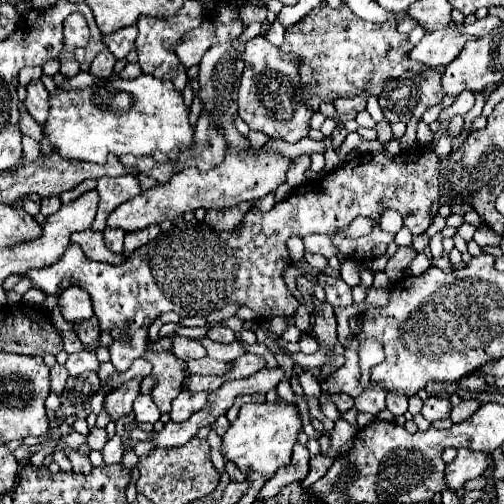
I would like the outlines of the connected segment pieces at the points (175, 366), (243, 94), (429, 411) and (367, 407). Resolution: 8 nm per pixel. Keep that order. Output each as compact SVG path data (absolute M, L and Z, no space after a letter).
M150 348L144 352L144 358L152 364L152 376L156 378L150 396L160 408L160 412L168 414L172 408L172 400L182 390L182 382L186 376L186 362L174 358L172 352L154 352Z
M262 36L246 42L246 50L242 54L244 72L238 88L238 116L250 126L250 130L258 130L268 134L270 138L280 138L286 142L298 142L308 136L312 110L300 100L300 80L298 80L298 58L294 54L284 54L276 46L272 46Z
M426 398L424 400L424 408L422 408L422 416L428 420L428 422L434 422L434 420L442 420L442 418L450 418L450 410L452 410L452 404L448 398Z
M368 384L364 388L364 392L354 399L354 406L360 412L370 412L370 414L378 414L380 410L386 408L387 392L382 388L382 384Z

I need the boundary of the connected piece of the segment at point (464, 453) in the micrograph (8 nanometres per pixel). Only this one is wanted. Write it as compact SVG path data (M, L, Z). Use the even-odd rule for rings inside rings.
M460 448L456 460L446 466L448 486L452 490L462 488L466 480L472 480L472 478L482 476L486 472L488 464L490 464L488 454L474 452L474 450L468 450L468 448Z

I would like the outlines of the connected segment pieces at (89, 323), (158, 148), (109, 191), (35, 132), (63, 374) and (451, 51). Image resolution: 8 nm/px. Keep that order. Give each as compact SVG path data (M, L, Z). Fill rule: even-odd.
M90 318L90 320L82 320L78 324L74 324L74 332L78 334L78 338L82 340L82 344L88 346L98 346L101 330L98 328L98 318Z
M142 74L136 80L102 80L78 92L58 88L54 94L50 94L50 116L44 124L44 132L50 136L50 144L62 158L96 164L104 164L108 154L170 154L172 150L192 150L196 144L194 128L190 124L190 110L184 104L184 96L174 90L170 80L160 80L150 74ZM122 98L132 100L128 108L116 106L116 100Z
M126 174L118 178L100 178L96 190L100 192L100 204L98 204L98 214L92 222L94 230L104 230L106 218L114 208L142 194L142 186L134 174Z
M22 114L20 116L20 130L22 130L22 134L34 138L36 142L42 142L42 138L44 138L42 126L34 118L30 118L30 114Z
M60 364L52 366L52 368L50 368L50 390L56 392L56 394L60 396L62 390L64 390L64 382L66 382L66 378L68 378L68 370L66 370L66 366L60 366Z
M436 30L426 32L426 36L412 48L408 54L412 60L426 66L446 66L462 52L464 44L470 38L466 34L458 34L452 30Z

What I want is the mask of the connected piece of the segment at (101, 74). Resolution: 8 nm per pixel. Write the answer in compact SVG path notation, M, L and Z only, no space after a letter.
M106 48L94 58L94 62L90 64L90 72L98 78L110 78L112 76L112 68L116 64L114 54L110 54Z

